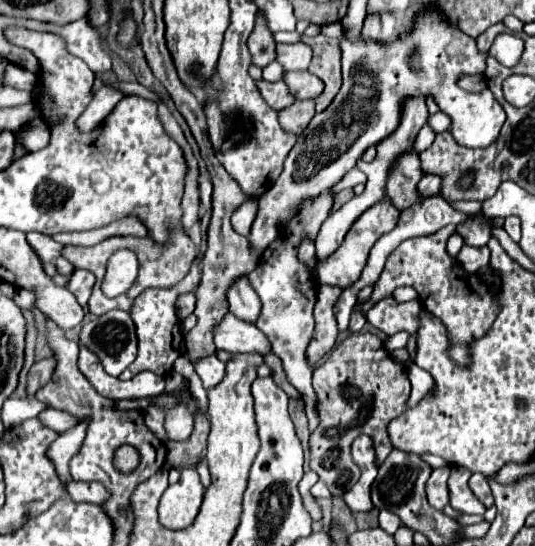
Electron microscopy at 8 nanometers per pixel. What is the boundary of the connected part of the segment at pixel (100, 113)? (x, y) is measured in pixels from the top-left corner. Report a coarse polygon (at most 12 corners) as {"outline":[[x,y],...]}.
{"outline":[[111,84],[95,92],[87,112],[81,130],[93,130],[125,94]]}

